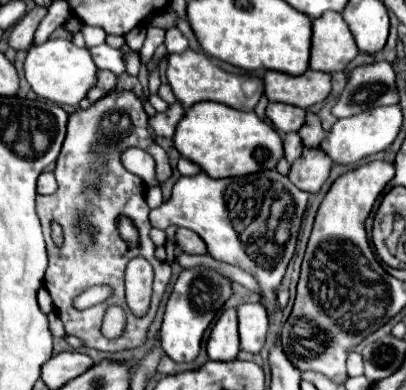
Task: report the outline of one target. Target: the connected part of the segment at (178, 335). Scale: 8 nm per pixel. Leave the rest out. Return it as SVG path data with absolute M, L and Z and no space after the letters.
M200 266L182 270L166 302L166 312L160 328L164 352L176 362L192 362L200 352L200 340L204 336L204 330L210 326L210 322L230 296L232 280L228 276L222 276L218 270Z

